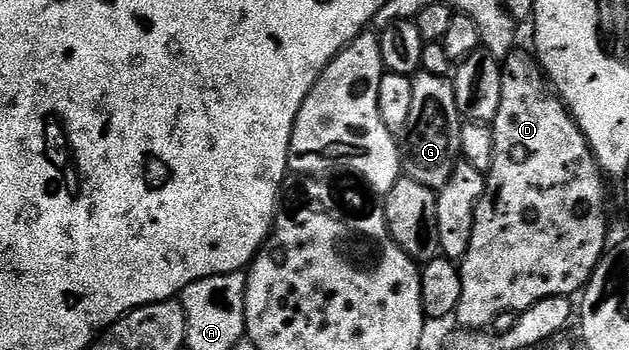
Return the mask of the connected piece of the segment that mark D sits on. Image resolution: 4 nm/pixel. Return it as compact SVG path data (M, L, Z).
M516 48L502 62L502 83L500 84L500 112L496 112L492 129L494 131L494 151L492 152L492 168L486 175L486 191L476 204L476 216L472 224L472 244L468 244L468 252L460 259L462 272L462 291L460 304L456 311L457 325L463 330L485 330L493 327L494 318L501 314L514 314L527 310L532 304L544 300L548 296L574 296L589 282L598 267L598 261L608 249L606 243L606 186L602 169L590 151L590 145L582 134L582 129L574 122L574 118L566 109L565 102L558 97L555 89L546 77L546 71L538 63L537 57L529 49Z

